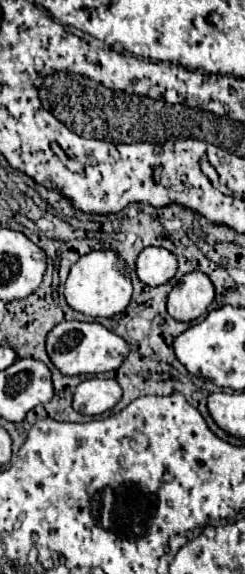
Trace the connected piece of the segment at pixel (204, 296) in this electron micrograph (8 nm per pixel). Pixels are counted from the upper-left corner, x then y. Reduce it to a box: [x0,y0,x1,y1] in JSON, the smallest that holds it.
[167,272,215,322]

